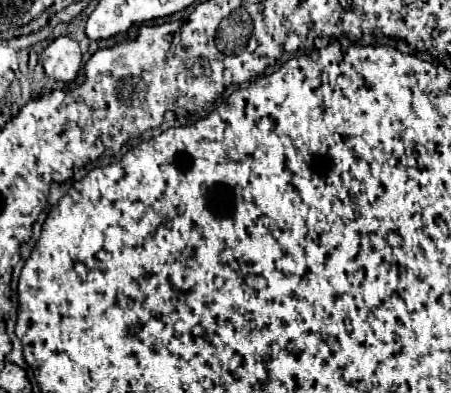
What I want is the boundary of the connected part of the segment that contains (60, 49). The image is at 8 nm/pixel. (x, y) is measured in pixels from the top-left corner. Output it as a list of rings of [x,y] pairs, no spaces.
[[[69,36],[55,38],[41,54],[47,76],[59,82],[73,82],[81,68],[79,44]]]

